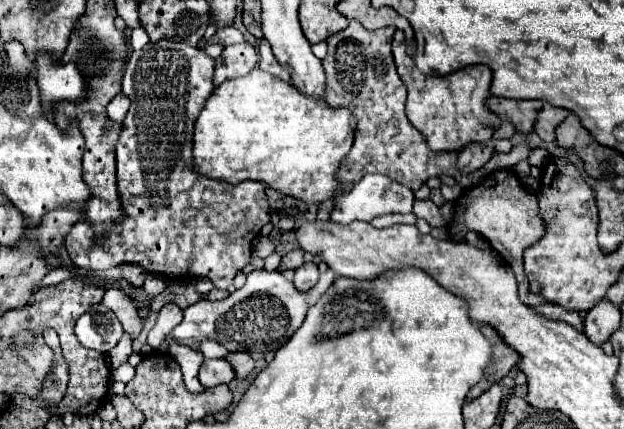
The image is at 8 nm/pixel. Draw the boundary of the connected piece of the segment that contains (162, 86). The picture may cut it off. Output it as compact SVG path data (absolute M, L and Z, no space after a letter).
M158 40L158 42L148 42L142 50L134 50L128 58L128 64L126 64L126 70L124 70L124 78L122 78L122 94L130 100L130 110L122 122L122 132L120 132L120 138L118 138L118 144L116 144L116 178L118 178L118 192L120 192L120 200L122 200L122 208L126 212L126 218L124 222L120 222L108 236L106 236L106 242L102 244L96 244L94 242L94 232L90 228L90 224L74 224L70 234L66 236L64 240L64 246L68 250L68 256L74 264L78 264L80 268L88 268L88 270L94 270L94 272L100 272L100 270L110 270L114 268L116 264L122 264L122 262L130 262L130 264L140 264L146 272L152 272L152 274L166 274L166 276L174 276L174 278L180 278L180 276L204 276L204 278L210 278L214 288L222 288L226 290L236 272L240 272L244 266L248 266L250 262L250 254L252 254L252 240L260 234L260 228L264 224L270 222L270 206L268 206L268 200L266 200L266 194L264 194L264 182L254 182L254 180L244 180L240 184L226 184L226 182L220 182L220 180L212 180L208 176L202 176L196 166L194 166L194 158L192 158L192 146L194 146L194 122L198 118L198 114L202 112L206 100L210 98L210 94L214 92L214 82L212 82L212 76L214 76L214 60L208 58L200 48L192 48L184 42L176 42L176 40Z

